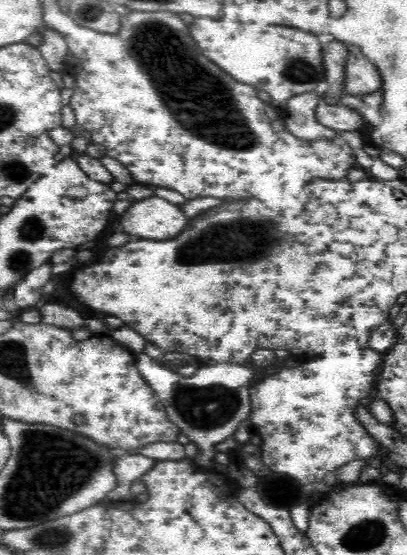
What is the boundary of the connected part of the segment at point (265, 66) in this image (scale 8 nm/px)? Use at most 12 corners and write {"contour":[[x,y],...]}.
{"contour":[[201,17],[202,53],[274,106],[325,79],[300,28]]}

